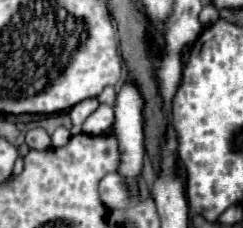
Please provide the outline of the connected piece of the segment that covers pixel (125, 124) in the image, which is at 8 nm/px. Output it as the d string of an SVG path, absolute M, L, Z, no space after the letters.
M128 82L118 98L116 98L116 120L114 134L118 136L122 162L118 172L126 176L130 188L134 190L134 180L142 172L142 156L144 156L144 136L142 136L142 96L138 88Z

